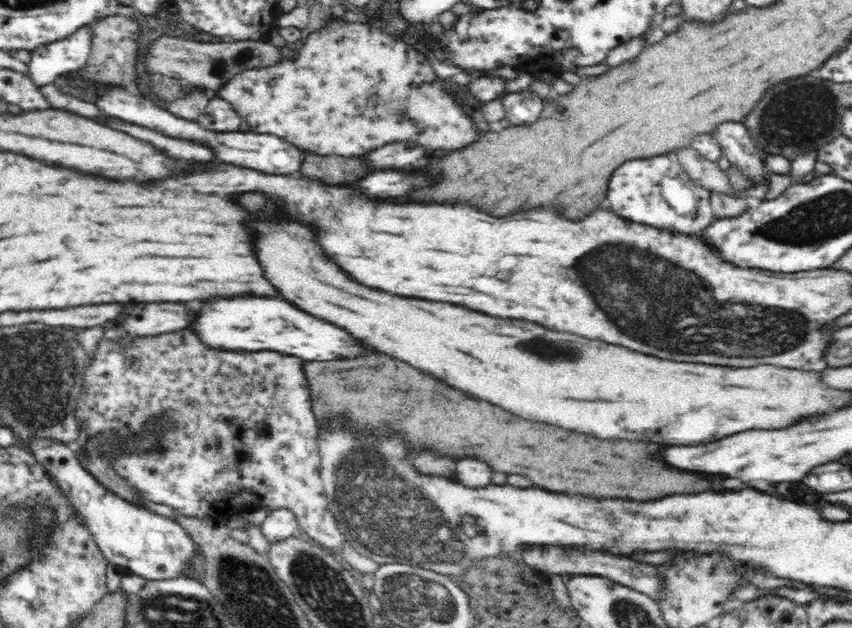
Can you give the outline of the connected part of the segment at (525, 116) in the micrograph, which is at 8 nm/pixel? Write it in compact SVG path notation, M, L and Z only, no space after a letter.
M532 90L510 92L510 94L502 95L500 99L505 109L505 118L516 126L536 122L545 104Z

